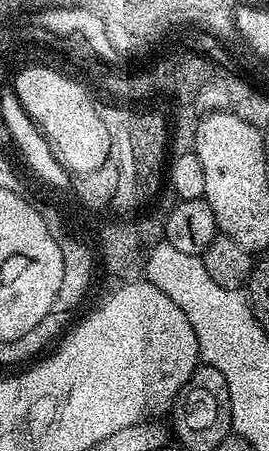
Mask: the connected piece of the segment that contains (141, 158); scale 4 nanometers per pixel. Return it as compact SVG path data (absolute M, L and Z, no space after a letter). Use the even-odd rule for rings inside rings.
M103 103L101 107L98 109L98 113L100 114L100 122L104 122L104 127L108 129L108 134L110 135L110 154L112 157L112 163L116 166L116 170L118 171L118 179L116 181L116 194L114 195L114 203L112 205L113 211L118 211L122 213L118 214L134 214L139 211L137 210L141 204L146 204L150 199L153 198L154 195L158 192L158 187L163 187L164 184L164 169L168 164L168 120L161 116L161 111L158 110L139 110L134 106L119 106L117 104L105 104Z

